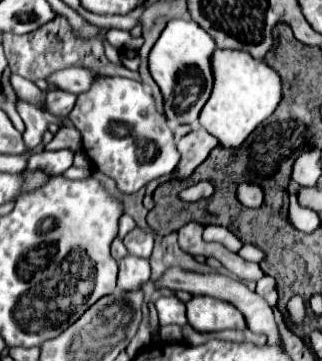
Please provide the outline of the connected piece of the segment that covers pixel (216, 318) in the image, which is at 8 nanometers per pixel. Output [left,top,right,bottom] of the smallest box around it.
[185,296,247,332]

